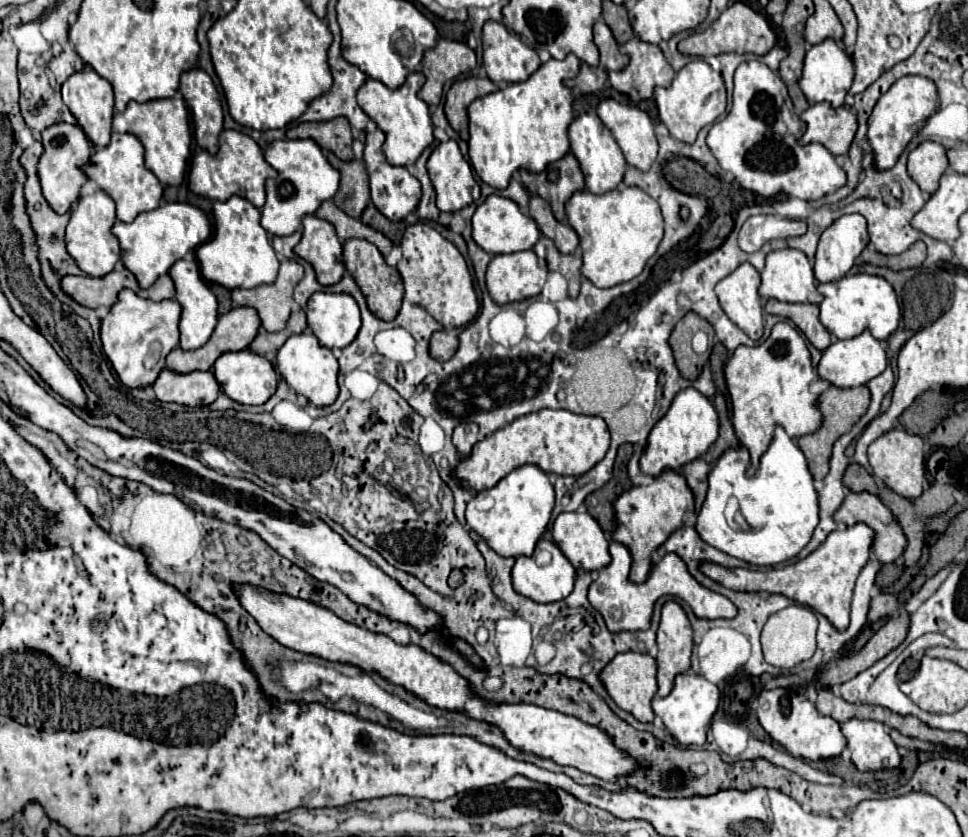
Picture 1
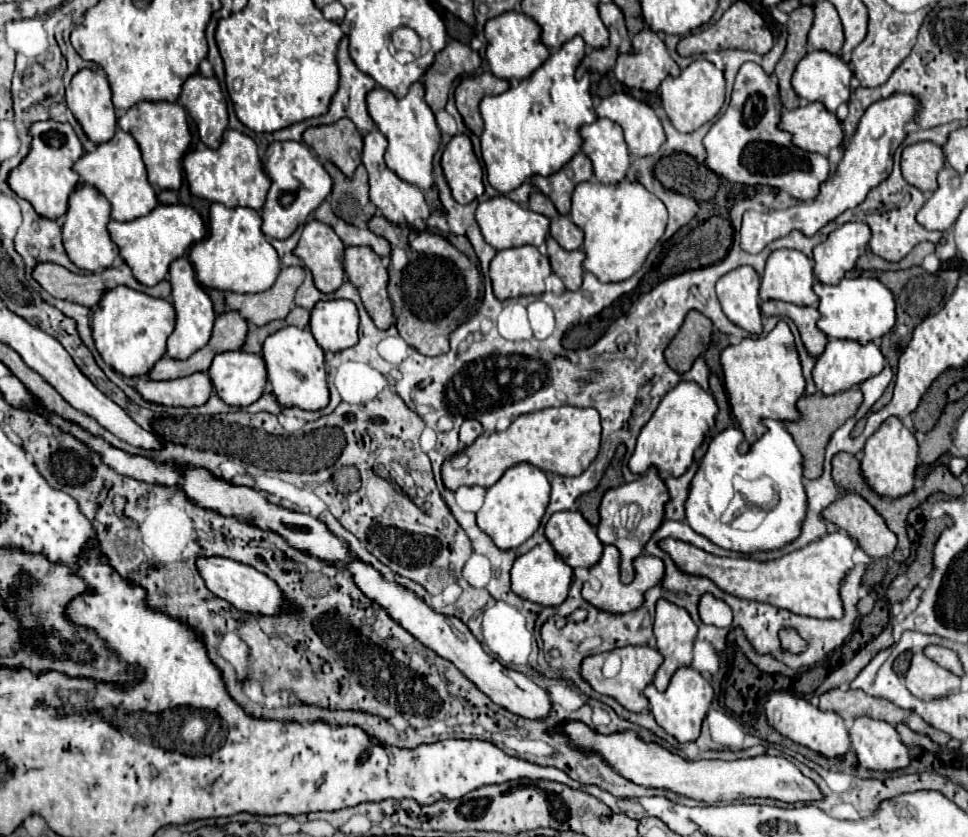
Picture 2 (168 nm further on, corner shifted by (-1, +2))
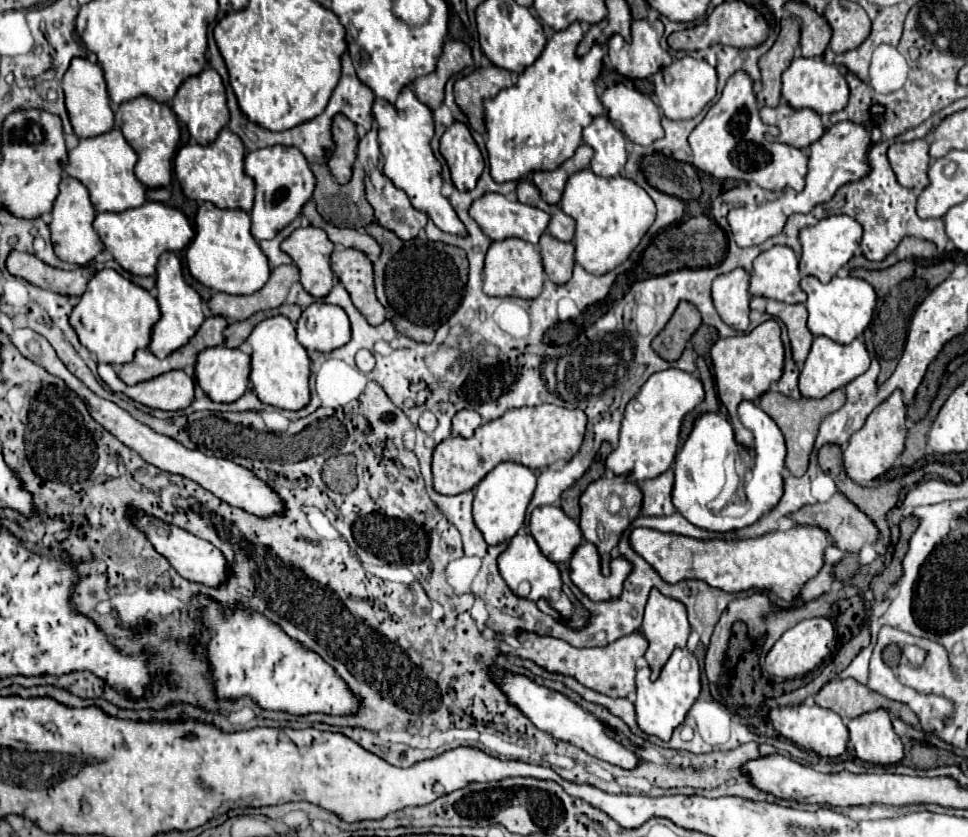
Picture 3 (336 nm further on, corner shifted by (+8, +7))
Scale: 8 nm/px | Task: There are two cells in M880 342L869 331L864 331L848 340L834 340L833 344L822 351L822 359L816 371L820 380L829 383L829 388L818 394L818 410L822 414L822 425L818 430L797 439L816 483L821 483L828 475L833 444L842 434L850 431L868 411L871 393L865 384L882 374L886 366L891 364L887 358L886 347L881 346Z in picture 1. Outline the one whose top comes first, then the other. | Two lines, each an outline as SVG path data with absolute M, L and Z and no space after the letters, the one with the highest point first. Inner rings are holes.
M864 331L859 336L848 340L834 340L833 344L822 351L822 359L816 369L819 379L837 388L865 385L872 378L882 374L886 366L891 364L887 358L886 347L881 346L880 342L869 331Z
M829 385L827 390L818 394L818 410L822 414L822 425L818 427L818 430L797 439L798 446L806 457L814 482L821 483L823 478L828 475L833 444L842 434L850 431L854 424L868 411L870 394L870 389L866 385L852 388L837 388L837 386Z

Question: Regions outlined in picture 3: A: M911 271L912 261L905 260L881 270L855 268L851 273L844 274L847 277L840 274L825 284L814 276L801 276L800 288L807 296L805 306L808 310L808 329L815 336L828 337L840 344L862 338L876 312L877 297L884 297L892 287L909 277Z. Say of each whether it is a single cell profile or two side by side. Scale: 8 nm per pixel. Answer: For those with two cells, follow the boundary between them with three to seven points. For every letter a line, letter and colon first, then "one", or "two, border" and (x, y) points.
A: two, border (849, 274), (863, 278), (877, 296)

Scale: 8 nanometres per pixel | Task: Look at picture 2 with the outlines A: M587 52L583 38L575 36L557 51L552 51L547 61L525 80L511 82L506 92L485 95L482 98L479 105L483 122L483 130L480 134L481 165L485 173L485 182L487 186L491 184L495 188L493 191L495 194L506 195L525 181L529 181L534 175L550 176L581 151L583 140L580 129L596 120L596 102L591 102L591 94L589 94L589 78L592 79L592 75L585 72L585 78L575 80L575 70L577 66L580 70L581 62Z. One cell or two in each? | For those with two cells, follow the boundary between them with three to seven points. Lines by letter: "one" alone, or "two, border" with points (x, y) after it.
A: one

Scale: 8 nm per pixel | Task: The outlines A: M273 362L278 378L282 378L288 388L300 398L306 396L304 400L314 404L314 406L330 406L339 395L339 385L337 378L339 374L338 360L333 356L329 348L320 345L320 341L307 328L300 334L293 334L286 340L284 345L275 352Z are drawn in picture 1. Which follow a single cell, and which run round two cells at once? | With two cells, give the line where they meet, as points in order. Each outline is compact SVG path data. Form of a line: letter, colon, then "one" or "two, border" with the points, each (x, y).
A: one

